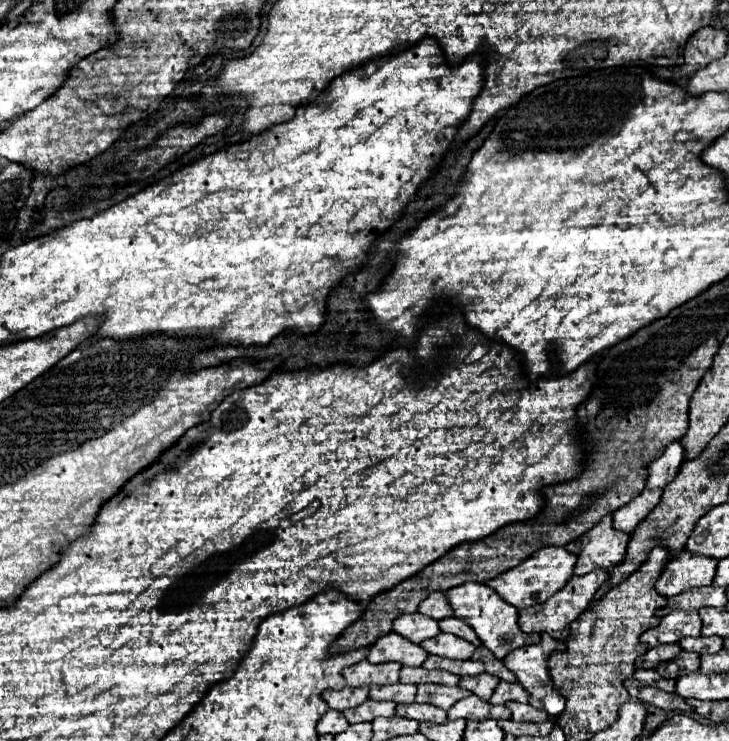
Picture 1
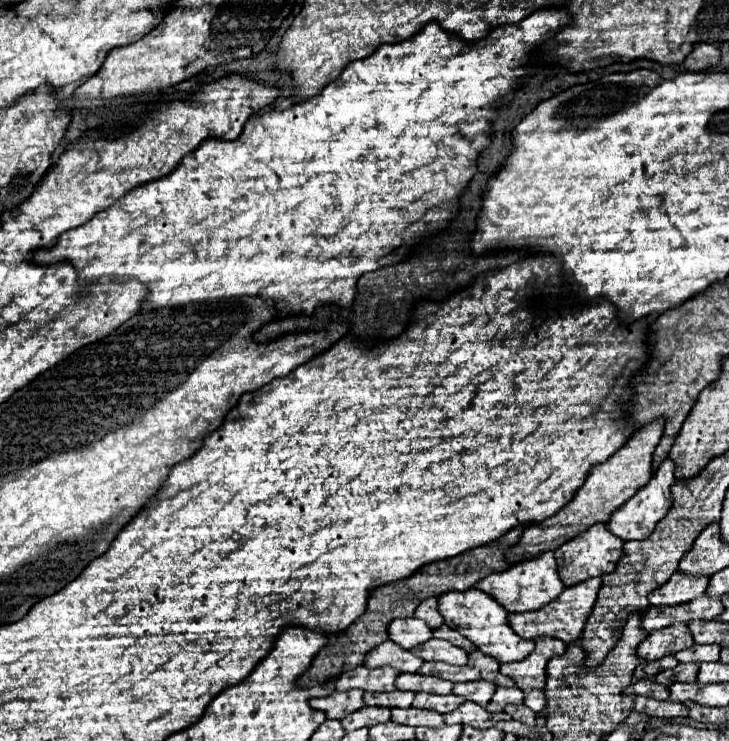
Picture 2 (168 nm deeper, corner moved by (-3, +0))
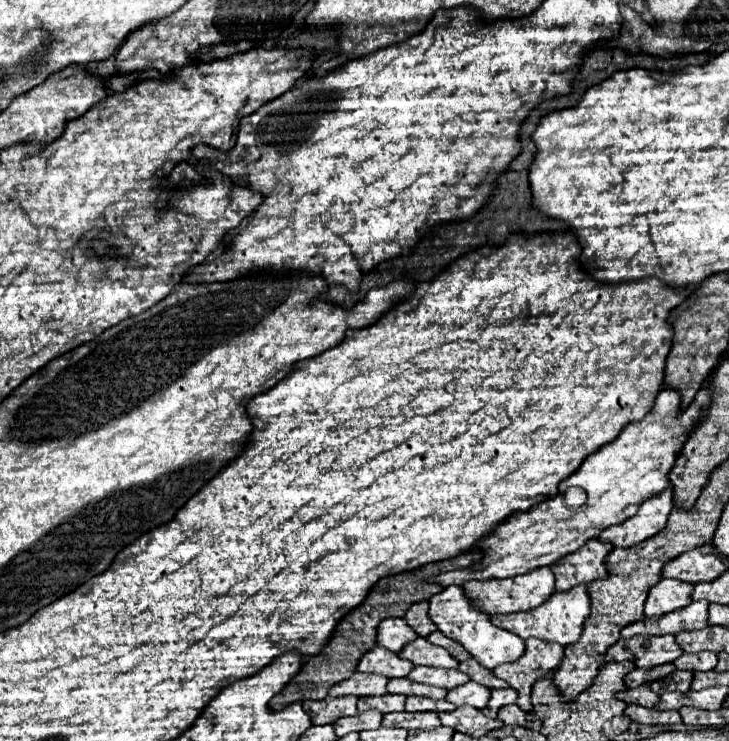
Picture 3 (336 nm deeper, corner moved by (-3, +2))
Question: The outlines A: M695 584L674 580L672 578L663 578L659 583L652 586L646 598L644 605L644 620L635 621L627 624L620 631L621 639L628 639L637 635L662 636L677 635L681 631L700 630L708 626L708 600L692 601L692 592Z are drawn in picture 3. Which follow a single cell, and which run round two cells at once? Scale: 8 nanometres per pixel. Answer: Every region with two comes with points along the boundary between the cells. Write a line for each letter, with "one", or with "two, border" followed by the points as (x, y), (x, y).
A: two, border (691, 600), (687, 605), (669, 611), (666, 614), (646, 617)

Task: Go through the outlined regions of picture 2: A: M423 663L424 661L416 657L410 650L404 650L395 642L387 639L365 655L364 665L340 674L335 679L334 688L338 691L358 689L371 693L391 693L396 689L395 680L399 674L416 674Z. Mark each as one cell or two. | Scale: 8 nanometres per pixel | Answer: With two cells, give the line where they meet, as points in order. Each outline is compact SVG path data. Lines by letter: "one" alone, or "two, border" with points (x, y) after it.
A: two, border (364, 666), (371, 668), (388, 665), (400, 673)

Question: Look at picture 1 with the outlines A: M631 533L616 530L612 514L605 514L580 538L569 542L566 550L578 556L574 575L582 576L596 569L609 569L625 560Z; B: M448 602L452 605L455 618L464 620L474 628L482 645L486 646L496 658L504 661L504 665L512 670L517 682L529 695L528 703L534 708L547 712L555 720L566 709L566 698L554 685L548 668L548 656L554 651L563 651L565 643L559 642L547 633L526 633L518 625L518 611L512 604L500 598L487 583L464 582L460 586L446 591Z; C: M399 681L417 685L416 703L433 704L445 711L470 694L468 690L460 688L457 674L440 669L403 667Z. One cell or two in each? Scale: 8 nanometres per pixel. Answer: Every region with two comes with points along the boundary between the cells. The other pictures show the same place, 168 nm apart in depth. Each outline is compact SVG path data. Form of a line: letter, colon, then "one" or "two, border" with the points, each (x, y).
A: one
B: two, border (541, 634), (539, 642), (516, 647), (502, 659)
C: two, border (417, 685), (427, 682), (442, 683), (448, 686), (458, 685)

